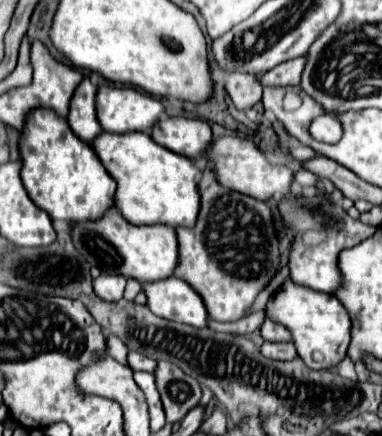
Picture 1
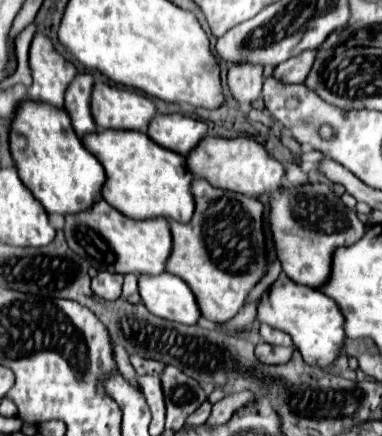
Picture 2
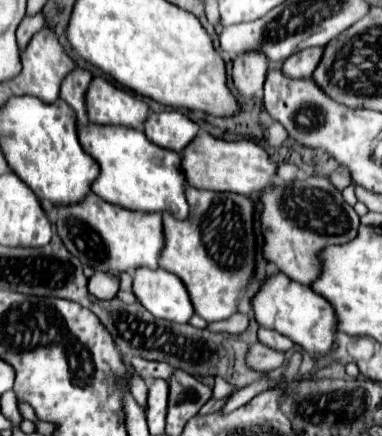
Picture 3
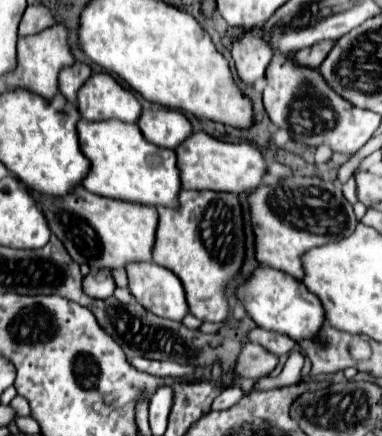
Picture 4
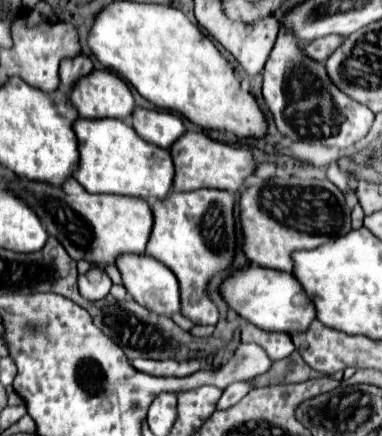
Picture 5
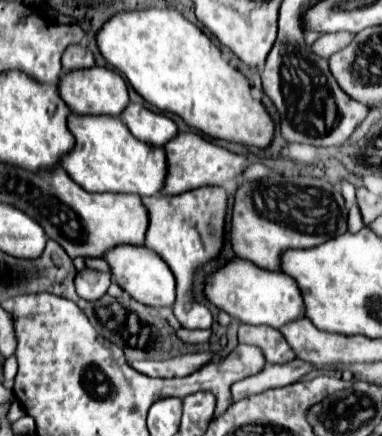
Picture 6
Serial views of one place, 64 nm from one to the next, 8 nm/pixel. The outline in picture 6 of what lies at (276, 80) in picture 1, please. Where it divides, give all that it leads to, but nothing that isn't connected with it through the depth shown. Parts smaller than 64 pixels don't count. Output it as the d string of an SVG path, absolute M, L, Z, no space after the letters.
M334 32L334 34L324 34L320 36L314 44L312 44L312 50L322 56L322 58L330 58L332 54L344 50L352 40L354 40L356 34L352 32Z

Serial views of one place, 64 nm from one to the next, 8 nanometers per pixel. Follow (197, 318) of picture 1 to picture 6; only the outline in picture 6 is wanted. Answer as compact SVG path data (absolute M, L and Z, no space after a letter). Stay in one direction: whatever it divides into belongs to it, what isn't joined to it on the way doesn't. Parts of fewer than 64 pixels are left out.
M124 244L120 248L112 248L112 252L106 252L104 260L110 266L114 282L140 304L152 306L152 308L162 308L162 306L174 304L174 298L176 298L174 274L170 272L168 264L164 264L164 260L160 260L160 256L156 256L156 252L150 252L150 248L146 248L146 246L136 248L136 246Z

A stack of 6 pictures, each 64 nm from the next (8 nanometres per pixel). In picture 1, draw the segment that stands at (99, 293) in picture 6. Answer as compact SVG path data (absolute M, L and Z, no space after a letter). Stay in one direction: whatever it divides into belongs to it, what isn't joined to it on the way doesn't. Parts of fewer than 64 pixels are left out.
M100 274L94 280L94 292L108 302L116 302L122 298L124 294L124 286L126 286L126 278L120 274Z

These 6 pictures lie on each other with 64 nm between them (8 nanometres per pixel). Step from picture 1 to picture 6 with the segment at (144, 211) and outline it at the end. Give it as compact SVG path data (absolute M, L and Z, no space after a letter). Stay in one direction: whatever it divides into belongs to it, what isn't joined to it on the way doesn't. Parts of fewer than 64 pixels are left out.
M68 116L74 148L62 158L62 168L88 192L126 192L138 196L158 194L166 178L166 154L162 148L140 142L116 116Z

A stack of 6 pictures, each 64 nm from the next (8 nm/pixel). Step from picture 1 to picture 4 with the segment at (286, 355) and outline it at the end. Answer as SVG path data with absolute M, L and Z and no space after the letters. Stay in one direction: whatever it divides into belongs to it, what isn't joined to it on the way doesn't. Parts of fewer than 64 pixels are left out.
M242 344L240 356L236 358L236 376L240 378L262 378L268 376L278 364L278 358L258 344Z

